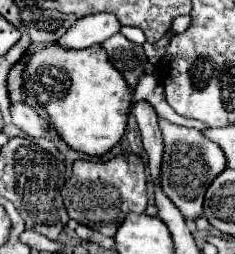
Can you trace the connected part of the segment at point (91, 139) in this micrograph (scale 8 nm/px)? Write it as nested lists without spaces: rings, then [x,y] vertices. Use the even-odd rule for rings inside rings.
[[[54,43],[36,49],[24,63],[22,93],[46,109],[52,127],[74,151],[104,155],[124,135],[132,93],[124,77],[110,65],[102,45],[66,49]]]

